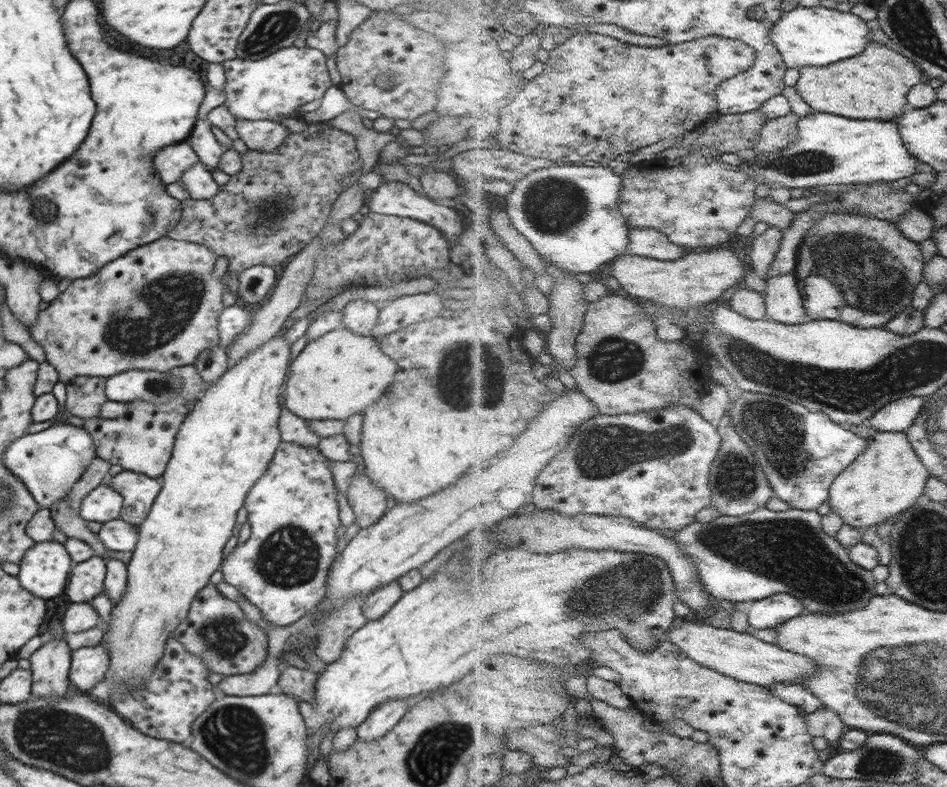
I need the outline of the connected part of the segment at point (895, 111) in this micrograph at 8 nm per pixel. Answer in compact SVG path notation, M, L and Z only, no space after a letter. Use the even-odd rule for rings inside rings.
M872 40L864 56L834 63L827 67L807 66L800 68L801 77L797 87L803 97L818 112L832 112L864 120L896 120L909 109L909 95L922 80L922 70L916 61L904 53L892 50L886 44Z

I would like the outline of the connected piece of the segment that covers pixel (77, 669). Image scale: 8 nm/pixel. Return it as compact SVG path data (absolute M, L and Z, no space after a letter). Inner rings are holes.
M105 644L77 648L71 652L69 682L87 692L101 678L109 665L109 652Z

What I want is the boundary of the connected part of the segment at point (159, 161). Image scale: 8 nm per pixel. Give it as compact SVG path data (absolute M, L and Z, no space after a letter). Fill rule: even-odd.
M186 142L159 148L153 156L153 168L160 180L168 185L179 180L186 169L198 163L198 155Z

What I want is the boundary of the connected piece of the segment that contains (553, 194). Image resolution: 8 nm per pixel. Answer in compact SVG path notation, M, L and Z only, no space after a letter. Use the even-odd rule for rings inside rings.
M556 164L523 178L518 186L504 191L500 198L515 228L530 240L542 258L565 272L590 274L631 252L632 228L621 208L624 187L622 174L616 174L603 164Z

